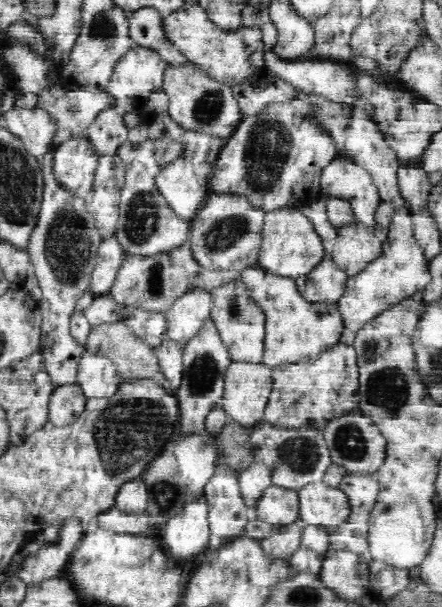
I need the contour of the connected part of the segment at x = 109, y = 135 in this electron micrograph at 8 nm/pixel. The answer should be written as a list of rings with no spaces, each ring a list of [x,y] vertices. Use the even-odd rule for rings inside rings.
[[[111,109],[99,114],[87,129],[91,145],[99,157],[115,155],[116,150],[128,142],[128,129],[123,115],[123,111]]]

